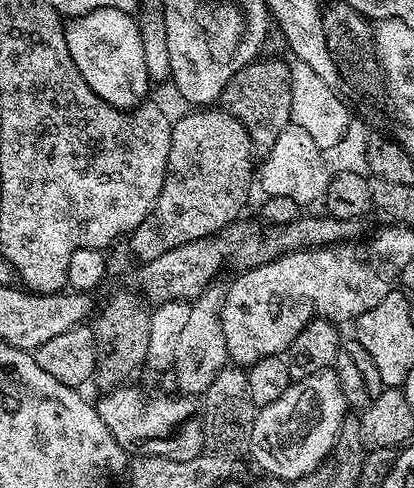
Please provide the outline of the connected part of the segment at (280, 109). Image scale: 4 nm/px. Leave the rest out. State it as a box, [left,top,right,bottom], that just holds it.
[218,58,292,158]

